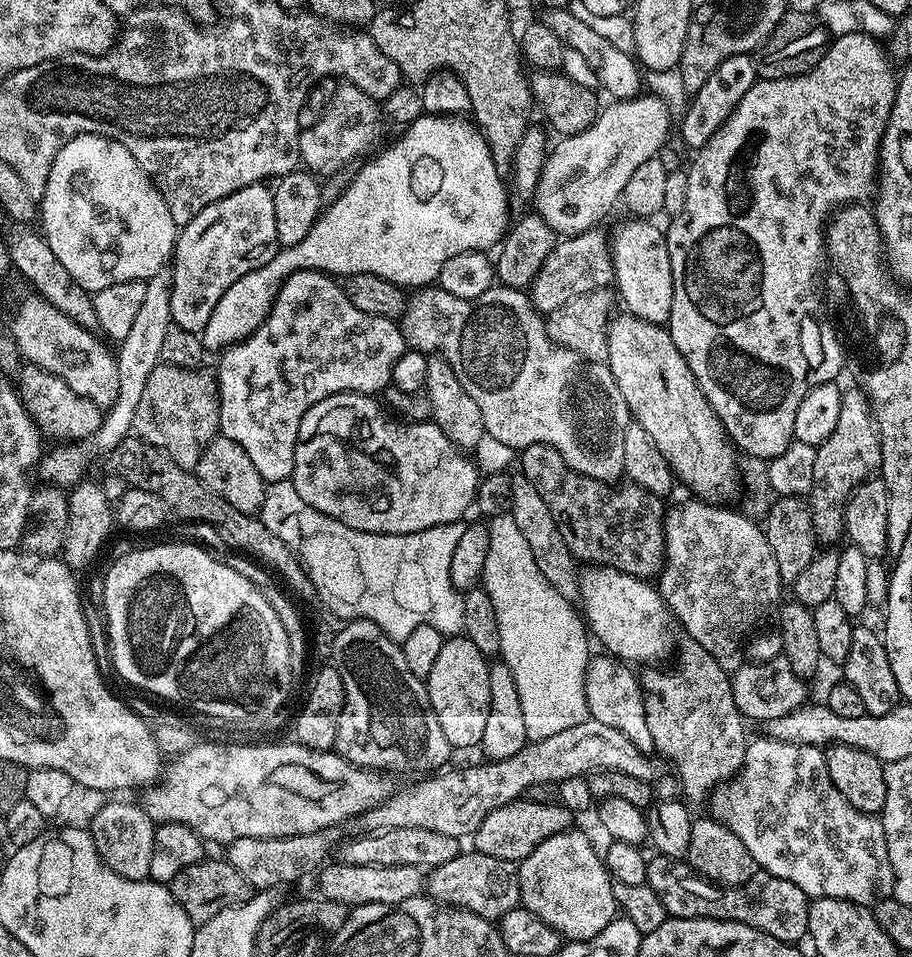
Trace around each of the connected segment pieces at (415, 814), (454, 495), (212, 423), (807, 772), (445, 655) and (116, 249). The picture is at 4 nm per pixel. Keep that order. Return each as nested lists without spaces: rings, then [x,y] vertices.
[[[591,718],[578,722],[578,726],[570,726],[561,730],[550,738],[542,738],[524,745],[518,754],[501,760],[488,760],[484,764],[476,764],[473,768],[460,768],[457,772],[441,771],[439,774],[420,778],[413,788],[404,788],[393,791],[392,797],[370,810],[366,810],[361,816],[351,821],[351,831],[356,834],[365,832],[385,832],[386,830],[398,830],[398,826],[419,826],[421,830],[438,830],[438,834],[450,834],[457,838],[471,837],[472,833],[482,826],[482,818],[490,814],[490,810],[498,810],[498,806],[506,806],[511,800],[521,799],[530,790],[530,786],[538,786],[538,782],[550,782],[563,785],[563,780],[572,780],[575,776],[587,778],[594,772],[617,772],[618,774],[630,774],[634,778],[642,778],[649,782],[657,782],[664,776],[666,764],[659,755],[649,754],[636,748],[633,742],[626,738],[626,734],[611,726],[604,726]]]
[[[357,392],[334,394],[330,398],[326,398],[313,406],[302,418],[302,422],[300,423],[300,439],[296,443],[294,470],[290,477],[290,483],[294,486],[294,490],[298,490],[298,498],[302,498],[302,502],[314,506],[314,510],[318,510],[322,514],[326,514],[330,518],[334,518],[338,522],[350,526],[354,530],[362,530],[363,532],[410,534],[418,530],[426,530],[430,526],[455,524],[461,519],[460,515],[467,508],[471,509],[473,507],[476,498],[476,488],[480,485],[482,479],[481,473],[478,471],[475,463],[469,457],[468,460],[464,457],[467,455],[461,449],[457,448],[455,444],[452,444],[450,438],[442,432],[436,423],[401,422],[399,419],[389,415],[385,405],[379,399],[373,398],[372,396],[363,396]]]
[[[160,363],[150,370],[142,402],[134,410],[134,432],[141,440],[160,448],[178,466],[195,469],[202,450],[220,430],[220,385],[207,367],[183,368]]]
[[[767,738],[749,739],[743,766],[728,783],[713,791],[711,804],[711,815],[742,838],[757,869],[794,882],[794,886],[799,886],[810,898],[829,896],[871,906],[894,893],[894,870],[886,850],[883,819],[871,812],[854,810],[854,806],[838,794],[838,786],[830,782],[830,770],[826,770],[821,749]]]
[[[464,634],[445,639],[426,683],[430,706],[438,714],[438,726],[442,726],[446,742],[450,742],[453,750],[479,746],[486,731],[486,717],[490,715],[489,657]]]
[[[76,136],[70,142],[66,142],[66,146],[62,146],[62,150],[58,150],[58,154],[54,158],[54,166],[50,166],[50,178],[44,187],[44,197],[38,202],[38,224],[42,229],[42,234],[50,242],[50,250],[54,250],[55,256],[61,260],[62,266],[66,266],[66,270],[70,270],[74,282],[78,282],[78,286],[85,288],[89,294],[98,290],[106,290],[106,286],[114,286],[114,282],[148,281],[154,274],[165,271],[166,265],[171,261],[172,250],[176,247],[178,235],[178,225],[174,222],[174,218],[170,218],[170,210],[166,206],[164,196],[152,183],[152,177],[142,170],[142,166],[138,166],[134,154],[130,154],[130,150],[126,150],[126,146],[113,140],[107,140],[105,136]]]

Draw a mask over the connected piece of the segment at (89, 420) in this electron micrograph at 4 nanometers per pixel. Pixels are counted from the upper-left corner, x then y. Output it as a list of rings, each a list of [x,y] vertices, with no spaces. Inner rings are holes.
[[[25,363],[18,373],[18,391],[24,407],[36,421],[36,427],[46,430],[52,436],[62,436],[63,441],[84,442],[102,426],[104,412],[90,398],[82,398],[82,394],[76,394],[66,386],[66,382],[60,377],[50,374],[44,368],[36,364]]]

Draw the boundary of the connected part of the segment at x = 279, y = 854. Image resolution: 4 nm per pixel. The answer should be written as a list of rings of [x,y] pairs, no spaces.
[[[323,828],[321,832],[311,832],[301,836],[286,838],[238,838],[226,846],[226,858],[253,890],[280,890],[283,884],[292,884],[303,876],[317,871],[329,859],[328,851],[341,843],[341,829]]]

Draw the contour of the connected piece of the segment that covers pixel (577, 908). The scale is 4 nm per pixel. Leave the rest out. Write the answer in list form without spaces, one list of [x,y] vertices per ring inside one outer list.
[[[565,830],[546,838],[518,864],[520,904],[530,914],[538,914],[546,926],[554,926],[565,941],[594,938],[618,916],[612,875],[591,838],[576,831]]]

